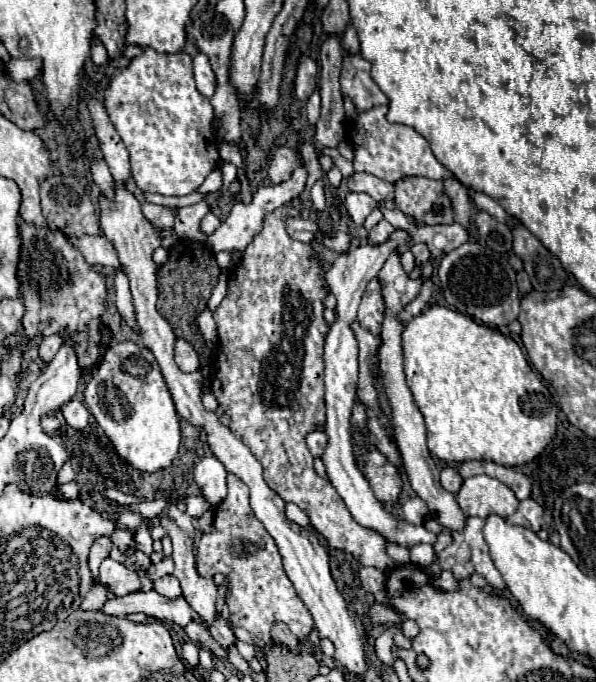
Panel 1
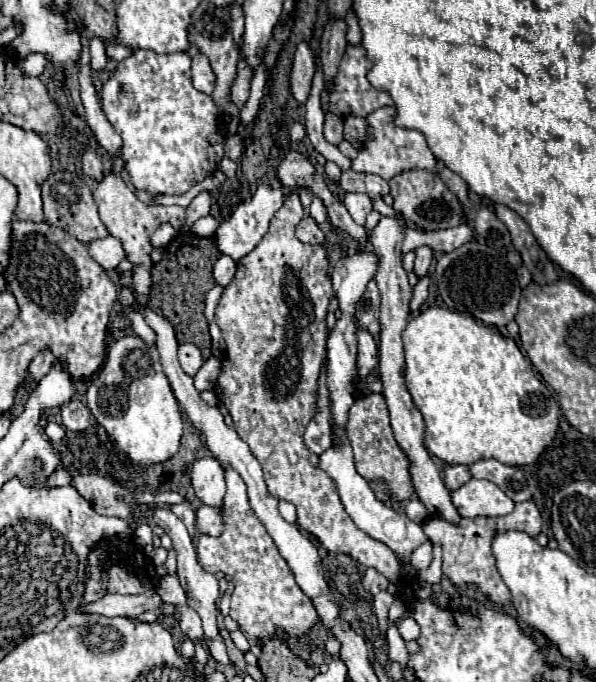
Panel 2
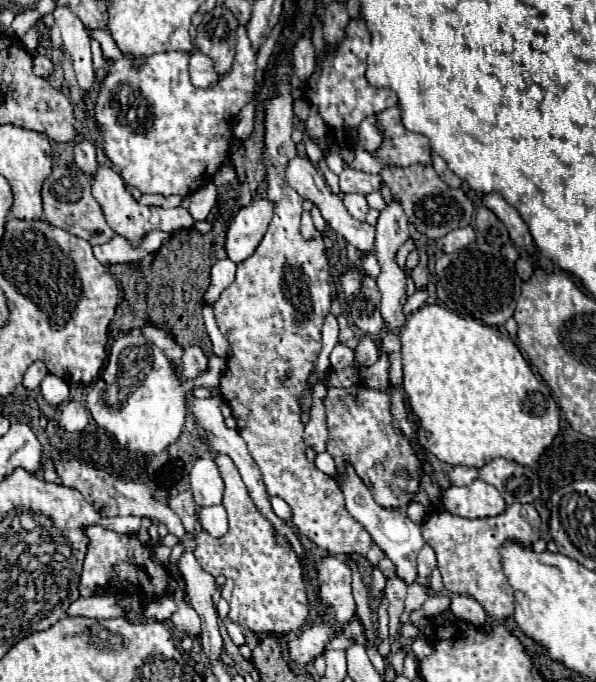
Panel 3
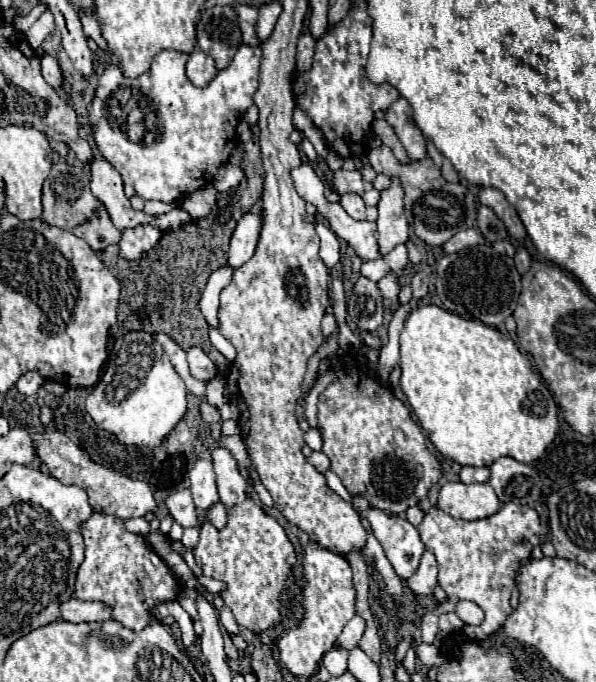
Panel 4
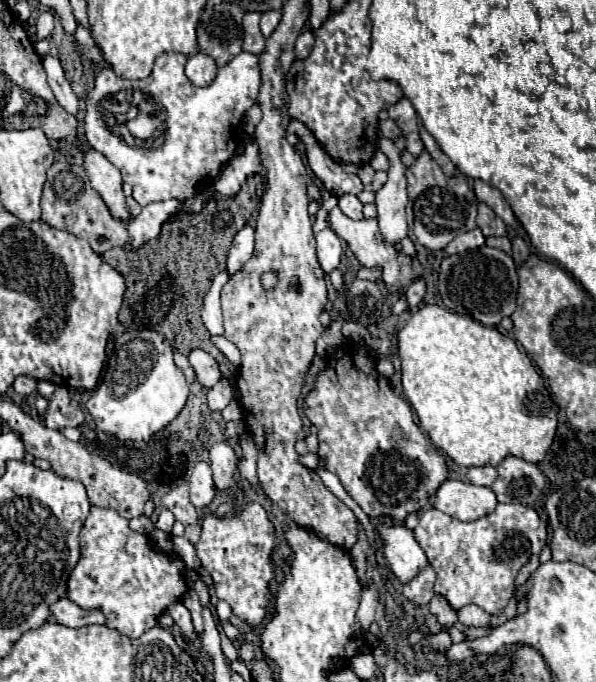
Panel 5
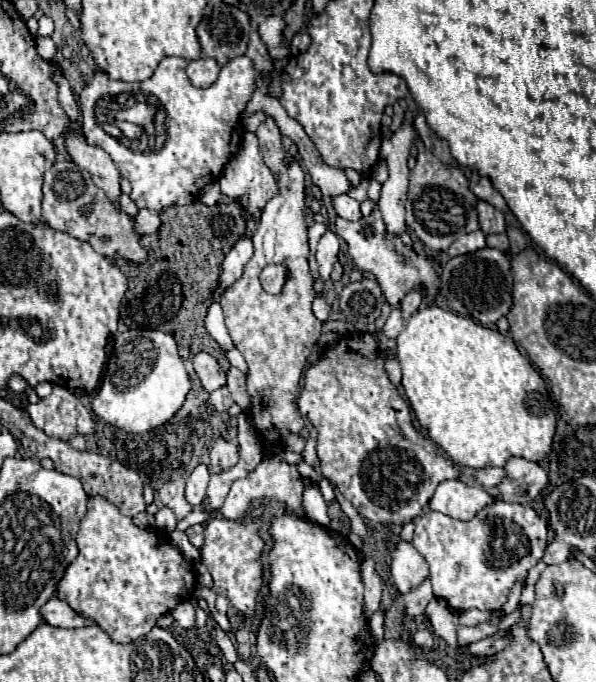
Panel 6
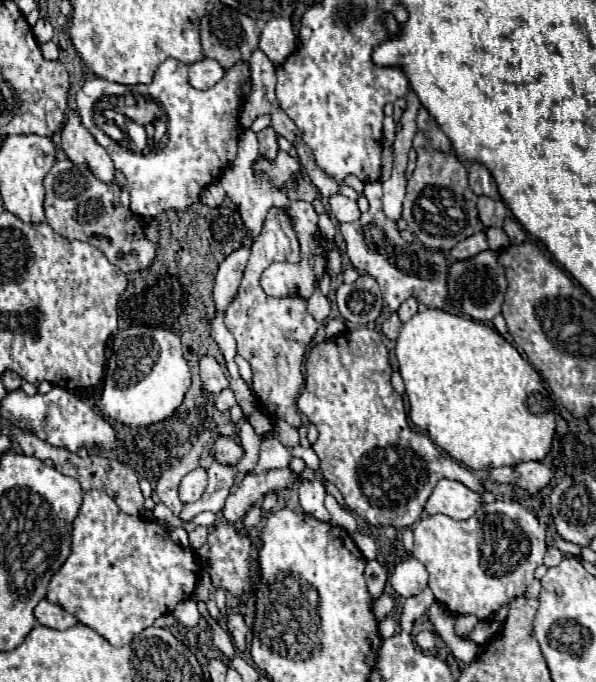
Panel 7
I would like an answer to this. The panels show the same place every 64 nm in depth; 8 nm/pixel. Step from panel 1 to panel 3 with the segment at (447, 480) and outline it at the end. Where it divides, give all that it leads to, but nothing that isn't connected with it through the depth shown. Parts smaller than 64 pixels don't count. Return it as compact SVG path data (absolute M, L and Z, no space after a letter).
M454 466L450 470L448 478L450 478L450 484L454 484L454 486L468 486L468 484L472 484L472 480L478 478L478 470L470 468L470 466Z

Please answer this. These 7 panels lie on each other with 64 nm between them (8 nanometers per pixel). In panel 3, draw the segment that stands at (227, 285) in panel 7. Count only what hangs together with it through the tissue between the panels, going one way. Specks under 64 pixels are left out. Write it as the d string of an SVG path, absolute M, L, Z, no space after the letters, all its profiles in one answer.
M256 196L248 206L238 210L238 214L226 230L224 242L226 254L232 262L240 264L256 250L256 246L268 230L272 214L274 202L270 202L266 196Z

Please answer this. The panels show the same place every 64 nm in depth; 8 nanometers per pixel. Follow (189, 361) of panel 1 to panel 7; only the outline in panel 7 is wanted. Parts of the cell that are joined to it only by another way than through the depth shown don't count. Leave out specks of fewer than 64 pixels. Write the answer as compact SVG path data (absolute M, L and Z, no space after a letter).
M202 356L198 362L200 368L200 378L204 384L204 390L218 394L220 390L228 388L228 370L224 366L220 366L212 356Z

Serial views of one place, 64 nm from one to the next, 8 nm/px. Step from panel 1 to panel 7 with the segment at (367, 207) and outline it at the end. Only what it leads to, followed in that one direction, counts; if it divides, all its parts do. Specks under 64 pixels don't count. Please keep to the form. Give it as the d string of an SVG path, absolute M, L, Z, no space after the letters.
M334 194L330 198L330 210L338 222L356 222L360 218L358 204L342 194Z

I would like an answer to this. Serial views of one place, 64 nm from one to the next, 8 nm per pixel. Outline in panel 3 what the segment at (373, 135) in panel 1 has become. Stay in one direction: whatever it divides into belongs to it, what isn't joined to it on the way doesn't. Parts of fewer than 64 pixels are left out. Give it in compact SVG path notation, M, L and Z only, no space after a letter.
M396 106L386 108L386 110L376 114L376 128L378 128L378 132L382 136L382 144L374 152L356 154L356 158L352 162L354 170L380 174L380 168L386 168L386 166L412 166L412 164L424 164L426 166L426 164L432 164L432 158L430 158L432 152L430 152L428 138L422 136L422 134L416 134L416 132L410 132L410 130L402 128L400 110Z

